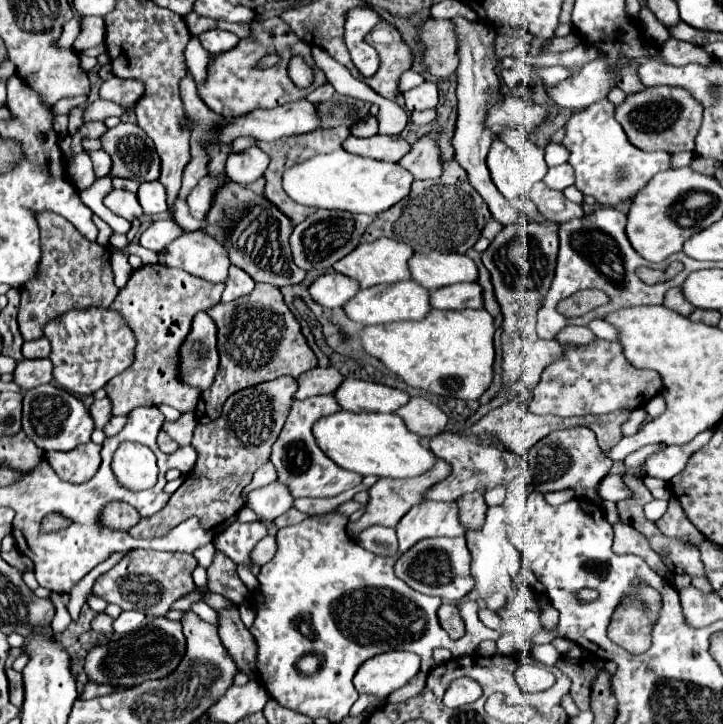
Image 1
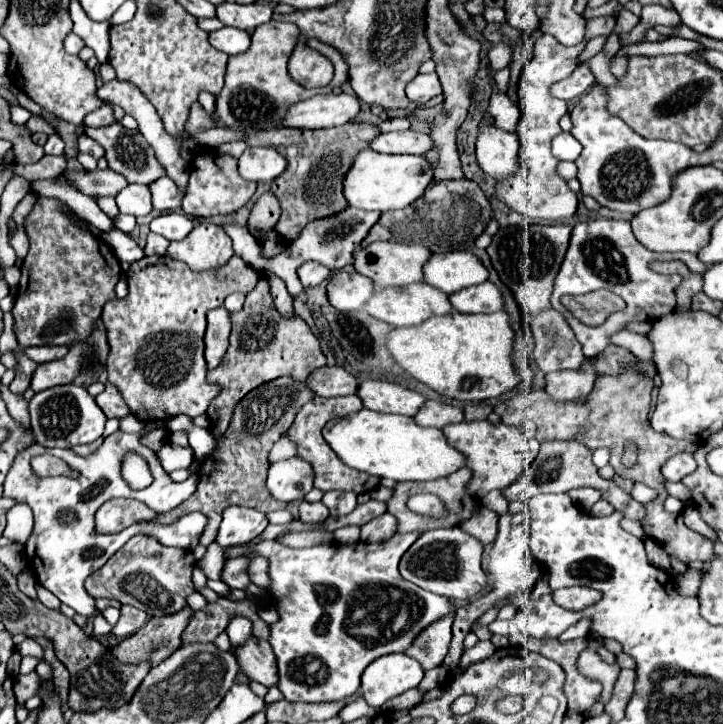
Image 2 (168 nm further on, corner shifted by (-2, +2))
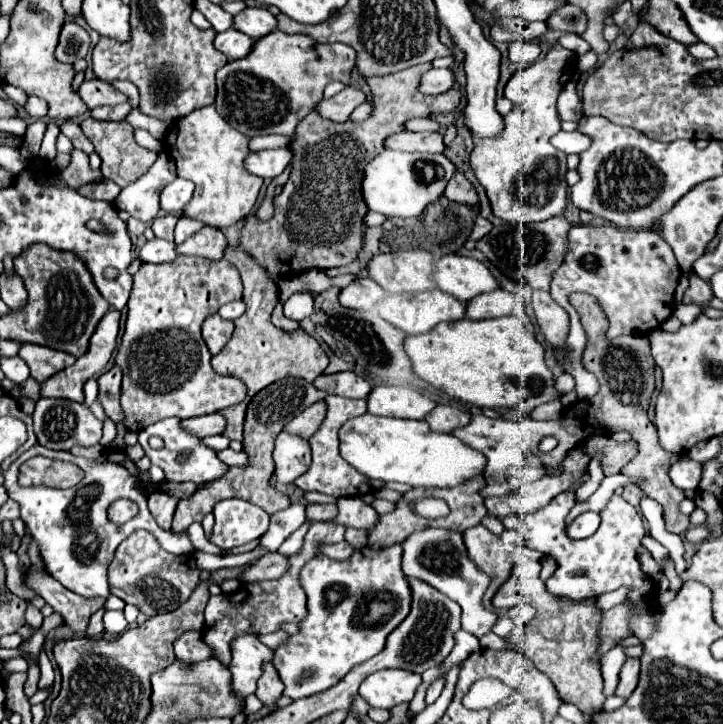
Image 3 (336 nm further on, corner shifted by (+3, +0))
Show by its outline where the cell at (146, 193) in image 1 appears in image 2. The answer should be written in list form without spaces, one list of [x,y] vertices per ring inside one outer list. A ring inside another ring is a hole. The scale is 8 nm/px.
[[[159,178],[149,188],[153,194],[153,208],[155,210],[169,212],[169,210],[181,208],[183,194],[181,194],[181,188],[171,178]]]

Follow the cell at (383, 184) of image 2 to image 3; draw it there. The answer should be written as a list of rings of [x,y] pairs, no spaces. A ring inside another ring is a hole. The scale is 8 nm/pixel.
[[[384,150],[376,154],[364,168],[362,196],[368,210],[384,216],[410,218],[422,214],[426,204],[438,200],[446,182],[454,174],[454,164],[444,154],[410,154],[398,150]]]

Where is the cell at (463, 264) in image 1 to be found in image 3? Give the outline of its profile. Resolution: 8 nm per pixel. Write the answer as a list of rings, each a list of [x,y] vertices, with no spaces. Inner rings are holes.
[[[458,254],[442,256],[436,262],[434,282],[442,292],[456,296],[460,302],[498,288],[498,282],[482,262]]]

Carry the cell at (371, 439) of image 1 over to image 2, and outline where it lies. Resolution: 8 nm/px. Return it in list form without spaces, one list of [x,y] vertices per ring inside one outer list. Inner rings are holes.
[[[359,410],[323,430],[327,444],[335,454],[355,470],[367,472],[379,478],[403,480],[437,480],[445,478],[465,466],[465,454],[453,448],[439,428],[423,428],[409,416],[381,414],[373,410]]]

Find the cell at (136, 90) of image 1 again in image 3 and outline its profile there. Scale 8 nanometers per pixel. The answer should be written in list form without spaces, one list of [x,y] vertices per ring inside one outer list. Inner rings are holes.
[[[88,80],[88,82],[82,82],[82,86],[78,88],[78,94],[80,98],[86,102],[86,106],[92,110],[96,106],[104,106],[106,102],[116,102],[116,104],[122,104],[122,102],[128,102],[128,98],[114,90],[108,82],[104,80]]]

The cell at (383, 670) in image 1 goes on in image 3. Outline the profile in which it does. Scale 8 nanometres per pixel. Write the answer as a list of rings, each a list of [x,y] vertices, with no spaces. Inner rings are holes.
[[[378,670],[362,682],[360,696],[372,708],[392,708],[400,702],[410,702],[420,682],[420,674],[408,670]]]

